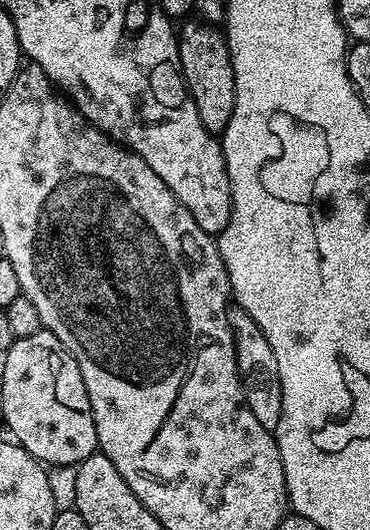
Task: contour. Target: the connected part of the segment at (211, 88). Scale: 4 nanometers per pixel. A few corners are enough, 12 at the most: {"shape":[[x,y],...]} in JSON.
{"shape":[[221,28],[177,30],[182,78],[200,123],[221,135],[236,79]]}

